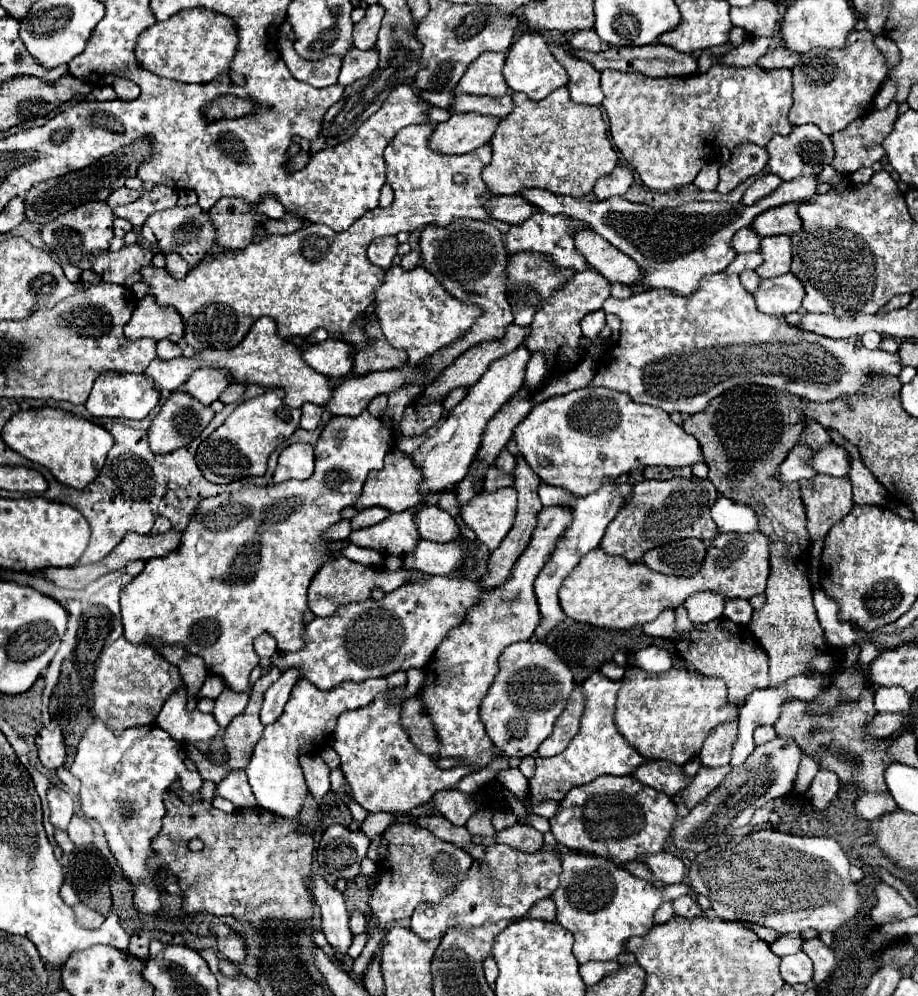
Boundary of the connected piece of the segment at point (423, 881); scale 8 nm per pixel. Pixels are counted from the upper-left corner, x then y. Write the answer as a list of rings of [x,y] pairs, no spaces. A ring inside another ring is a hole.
[[[439,814],[421,816],[417,820],[413,820],[409,816],[399,816],[397,822],[417,822],[417,824],[391,824],[383,834],[389,842],[389,858],[385,860],[385,864],[389,868],[383,870],[383,866],[381,866],[379,880],[371,890],[369,918],[377,922],[377,926],[375,926],[377,934],[371,934],[363,954],[355,962],[353,972],[355,972],[357,980],[361,980],[365,966],[369,964],[375,950],[379,948],[379,944],[385,936],[383,934],[385,926],[389,922],[399,920],[399,918],[409,918],[411,912],[415,910],[415,906],[419,906],[421,902],[439,902],[465,876],[473,859],[481,859],[485,855],[485,846],[479,844],[479,848],[477,848],[472,843],[472,836],[465,826],[459,828],[459,826],[451,824],[449,820],[443,820],[443,816],[439,816]]]

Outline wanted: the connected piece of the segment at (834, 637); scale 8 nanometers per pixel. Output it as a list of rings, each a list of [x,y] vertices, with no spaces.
[[[821,588],[815,590],[815,608],[817,608],[821,628],[823,628],[823,636],[827,644],[831,646],[837,646],[837,648],[851,646],[853,642],[861,638],[879,638],[881,634],[881,630],[875,630],[873,634],[865,634],[865,632],[855,630],[851,624],[841,622],[837,614],[837,604],[831,598],[827,598],[827,594]]]

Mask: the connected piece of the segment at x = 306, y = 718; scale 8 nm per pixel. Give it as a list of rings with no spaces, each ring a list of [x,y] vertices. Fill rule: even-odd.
[[[395,672],[391,676],[365,680],[361,684],[345,682],[339,688],[323,692],[323,690],[317,690],[307,680],[299,680],[293,686],[293,692],[285,706],[285,712],[271,726],[265,726],[265,732],[253,750],[253,758],[245,770],[249,782],[239,770],[229,772],[223,778],[223,782],[217,784],[219,796],[232,802],[237,809],[254,808],[259,804],[261,808],[265,808],[273,814],[279,814],[285,818],[295,818],[301,812],[303,802],[307,800],[307,794],[309,794],[299,758],[315,754],[325,746],[325,742],[329,740],[327,736],[333,734],[337,718],[343,712],[363,708],[363,706],[371,704],[373,700],[377,700],[379,696],[383,696],[387,690],[405,686],[405,682],[407,682],[405,672]]]

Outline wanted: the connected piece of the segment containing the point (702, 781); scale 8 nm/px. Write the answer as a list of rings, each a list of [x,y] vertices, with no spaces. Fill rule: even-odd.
[[[721,766],[721,768],[701,768],[697,772],[697,776],[693,778],[693,782],[683,790],[683,804],[691,810],[695,808],[699,802],[703,802],[721,782],[723,778],[729,774],[731,766]]]

